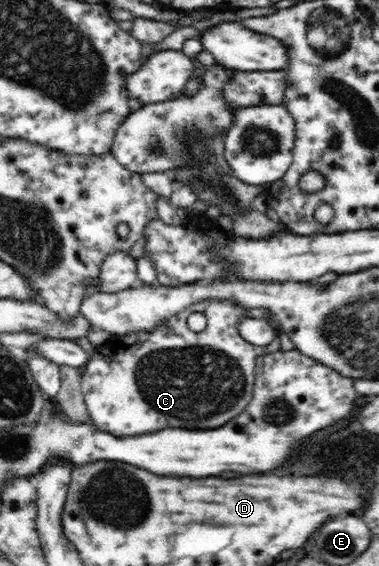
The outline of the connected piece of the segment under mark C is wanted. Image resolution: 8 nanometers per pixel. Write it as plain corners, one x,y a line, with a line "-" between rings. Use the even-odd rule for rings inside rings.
204,300
190,304
150,331
117,335
95,347
82,368
81,376
84,402
91,423
113,436
139,436
163,428
209,430
239,416
239,412
243,412
243,408
252,400
258,356
280,348
279,340
271,339
267,346
255,346
245,341
237,329
243,314
243,307
235,301
-
193,312
201,312
207,318
206,327
201,332
191,331
187,325
187,317

